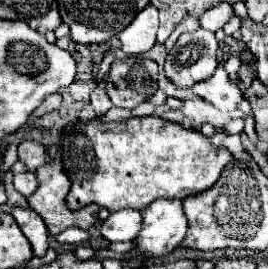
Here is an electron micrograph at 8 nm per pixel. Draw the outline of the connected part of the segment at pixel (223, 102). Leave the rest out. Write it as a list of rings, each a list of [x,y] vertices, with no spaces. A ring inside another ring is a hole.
[[[218,66],[214,76],[206,78],[206,82],[198,82],[198,86],[192,86],[190,90],[200,98],[208,100],[210,104],[214,104],[222,112],[236,110],[238,102],[242,100],[240,90],[228,80],[228,74],[222,66]]]

